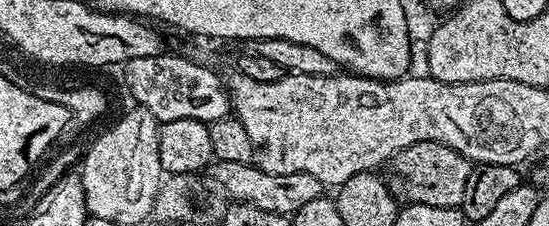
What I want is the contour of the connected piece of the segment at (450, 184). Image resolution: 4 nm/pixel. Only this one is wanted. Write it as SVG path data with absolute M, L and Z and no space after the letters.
M421 141L394 154L385 166L384 180L390 194L402 203L428 203L428 207L461 206L472 162L445 143Z

